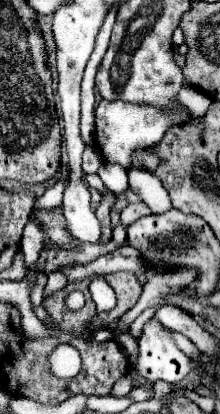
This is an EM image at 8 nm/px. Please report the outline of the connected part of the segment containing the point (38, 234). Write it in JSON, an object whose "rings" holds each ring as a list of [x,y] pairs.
{"rings":[[[30,218],[24,228],[22,250],[24,250],[24,264],[26,266],[36,264],[40,258],[40,252],[44,250],[44,228],[36,218]]]}

